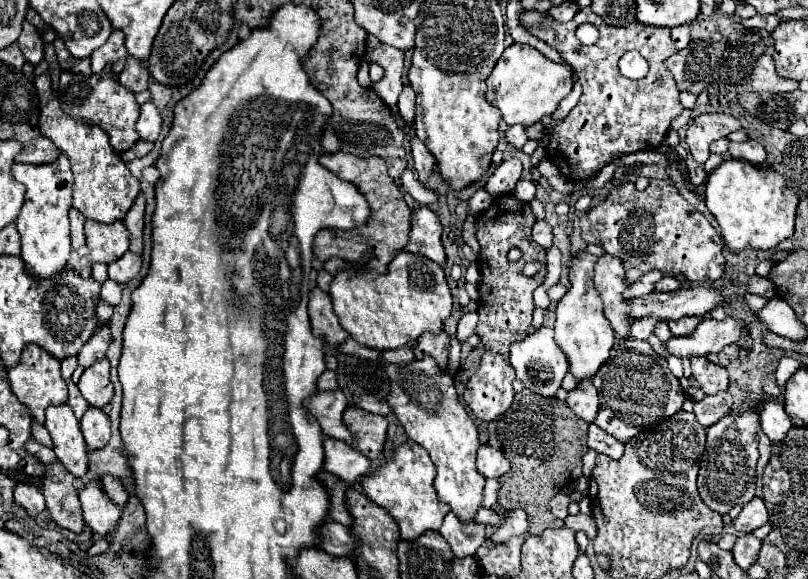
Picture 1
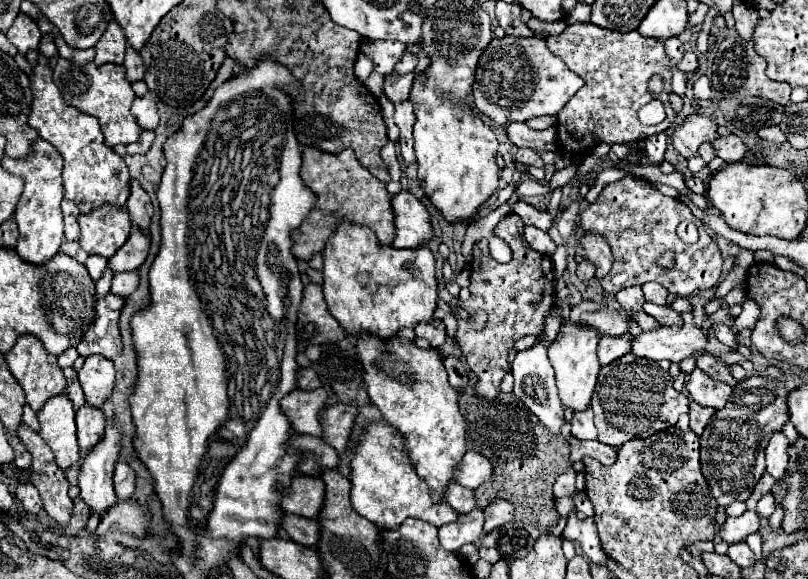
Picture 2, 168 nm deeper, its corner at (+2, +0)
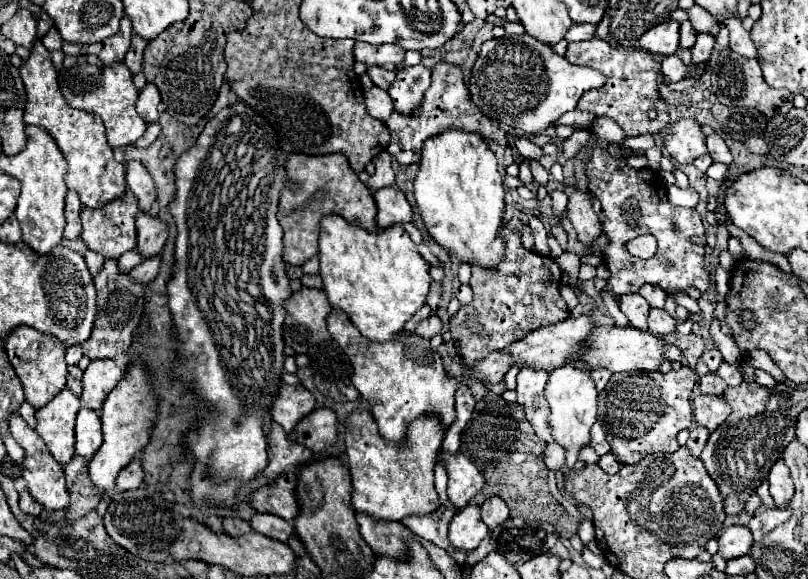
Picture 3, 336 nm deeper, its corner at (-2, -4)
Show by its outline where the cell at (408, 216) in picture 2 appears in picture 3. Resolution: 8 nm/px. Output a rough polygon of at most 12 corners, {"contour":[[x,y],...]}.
{"contour":[[398,186],[374,192],[382,230],[414,222],[414,210]]}

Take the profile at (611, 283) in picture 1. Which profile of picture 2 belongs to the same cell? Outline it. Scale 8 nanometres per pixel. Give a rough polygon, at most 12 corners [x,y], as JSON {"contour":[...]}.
{"contour":[[590,230],[580,244],[596,266],[596,280],[610,272],[612,252],[606,238]]}

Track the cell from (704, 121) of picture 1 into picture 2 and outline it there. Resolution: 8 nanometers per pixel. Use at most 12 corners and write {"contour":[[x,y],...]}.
{"contour":[[692,114],[672,130],[672,146],[692,158],[718,138],[718,124]]}

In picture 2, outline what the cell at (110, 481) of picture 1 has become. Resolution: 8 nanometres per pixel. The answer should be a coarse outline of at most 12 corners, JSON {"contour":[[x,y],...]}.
{"contour":[[120,460],[114,472],[118,500],[128,500],[136,484],[134,470]]}

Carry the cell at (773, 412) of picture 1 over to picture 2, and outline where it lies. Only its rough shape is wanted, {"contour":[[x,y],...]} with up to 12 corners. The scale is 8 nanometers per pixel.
{"contour":[[782,432],[766,448],[766,472],[780,480],[788,468],[788,440]]}

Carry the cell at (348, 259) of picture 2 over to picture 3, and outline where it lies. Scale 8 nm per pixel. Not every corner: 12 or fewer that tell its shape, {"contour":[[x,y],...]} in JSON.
{"contour":[[324,216],[320,276],[362,336],[426,304],[430,264],[402,226]]}

